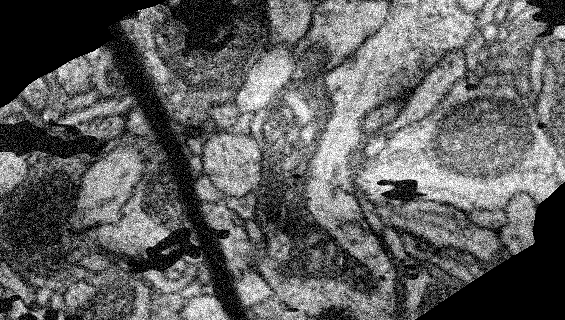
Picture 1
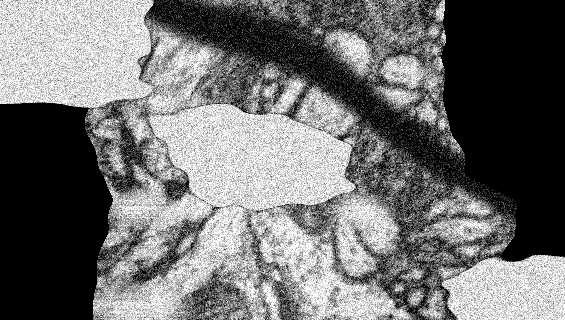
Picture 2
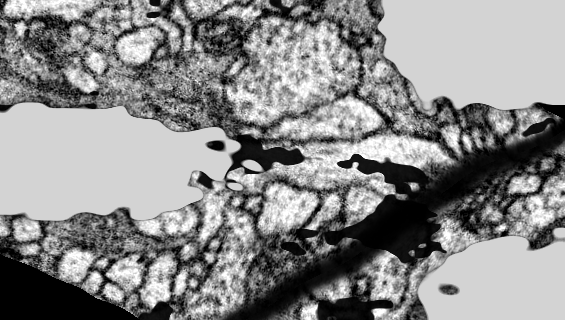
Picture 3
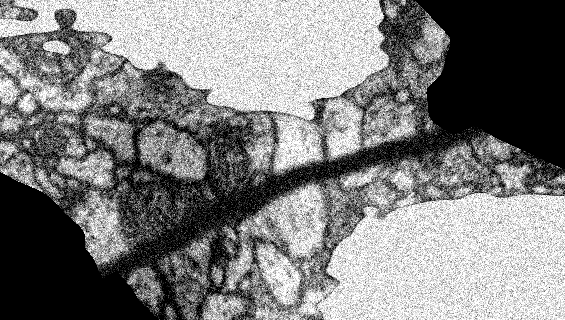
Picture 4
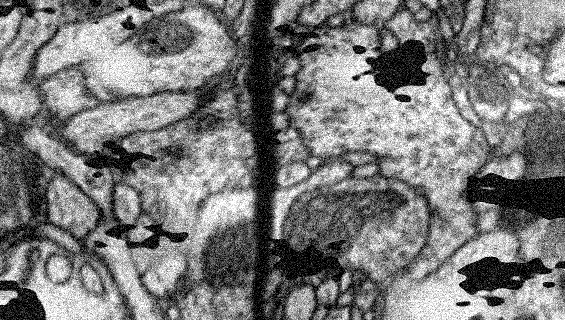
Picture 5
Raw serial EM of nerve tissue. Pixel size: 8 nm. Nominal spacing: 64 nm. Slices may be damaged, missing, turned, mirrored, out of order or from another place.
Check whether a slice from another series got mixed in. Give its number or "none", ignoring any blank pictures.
5

